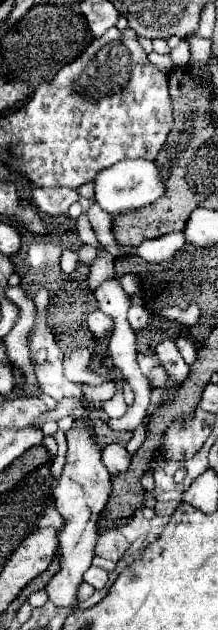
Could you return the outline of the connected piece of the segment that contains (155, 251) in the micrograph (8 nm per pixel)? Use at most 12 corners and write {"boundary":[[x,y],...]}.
{"boundary":[[182,232],[146,240],[136,250],[148,262],[166,264],[186,244]]}

